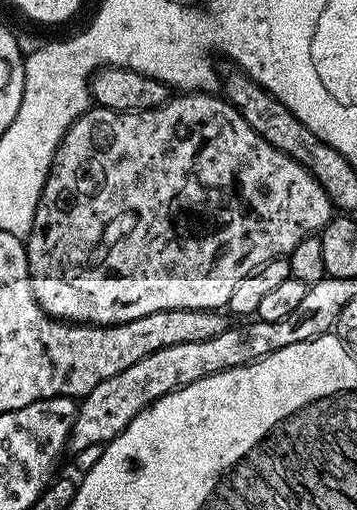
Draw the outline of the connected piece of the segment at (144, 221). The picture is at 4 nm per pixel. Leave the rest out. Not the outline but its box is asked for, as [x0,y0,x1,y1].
[24,93,332,327]

